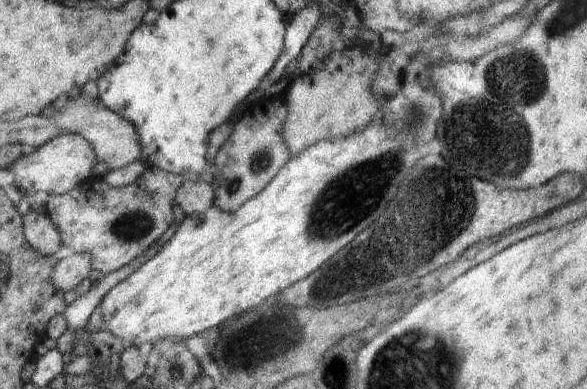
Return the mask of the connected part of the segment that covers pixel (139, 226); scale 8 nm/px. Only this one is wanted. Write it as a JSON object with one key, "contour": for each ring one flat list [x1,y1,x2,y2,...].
{"contour":[[145,168,139,178,131,184,117,188,104,178,89,176,83,183,62,195,51,193,44,206,35,205,34,211,45,213,57,225,63,245,70,246,76,253,92,254,92,268,102,273,112,273,143,255,173,223,173,200,177,189,184,183,185,176,168,173,159,168]]}

